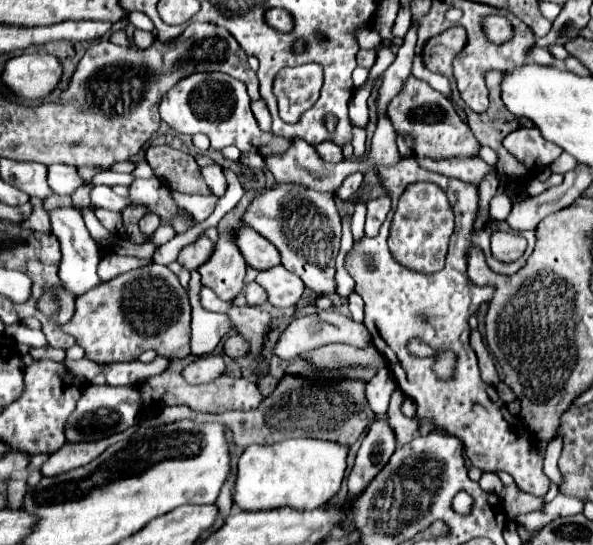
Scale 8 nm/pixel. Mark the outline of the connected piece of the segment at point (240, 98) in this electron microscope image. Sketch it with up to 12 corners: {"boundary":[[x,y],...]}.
{"boundary":[[194,73],[162,95],[178,133],[262,157],[290,139],[260,131],[246,85]]}

